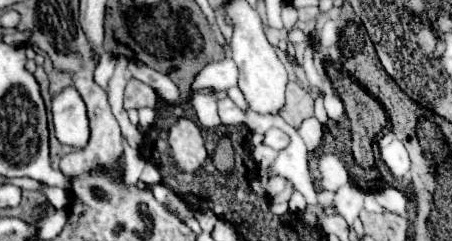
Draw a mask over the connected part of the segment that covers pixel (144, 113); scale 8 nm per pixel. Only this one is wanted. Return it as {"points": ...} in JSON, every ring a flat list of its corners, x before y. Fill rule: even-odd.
{"points":[[142,108,142,110,138,110,138,126,142,128,142,134,152,126,154,118,156,118,156,110,152,110,152,108]]}

